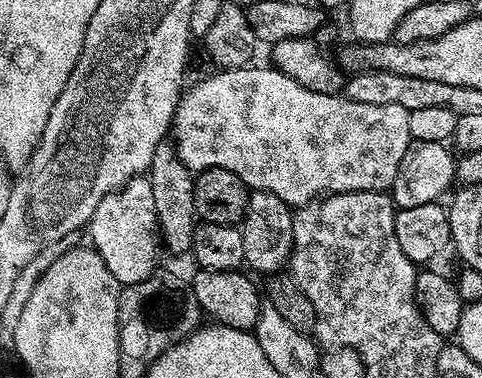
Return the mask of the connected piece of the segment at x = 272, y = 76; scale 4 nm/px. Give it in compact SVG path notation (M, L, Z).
M245 67L242 69L226 69L213 72L213 77L208 77L205 81L200 81L197 85L189 84L183 90L181 99L176 104L176 113L172 119L171 136L182 163L193 171L201 169L213 169L222 167L226 171L234 171L238 179L242 179L249 190L255 191L265 189L267 193L278 195L288 205L299 207L309 205L330 193L382 193L391 190L394 177L398 174L398 165L402 160L412 136L410 135L410 115L408 109L398 103L358 103L352 101L347 95L337 95L334 93L315 93L306 87L302 87L290 75L286 75L282 70L275 67L268 69L252 69Z

